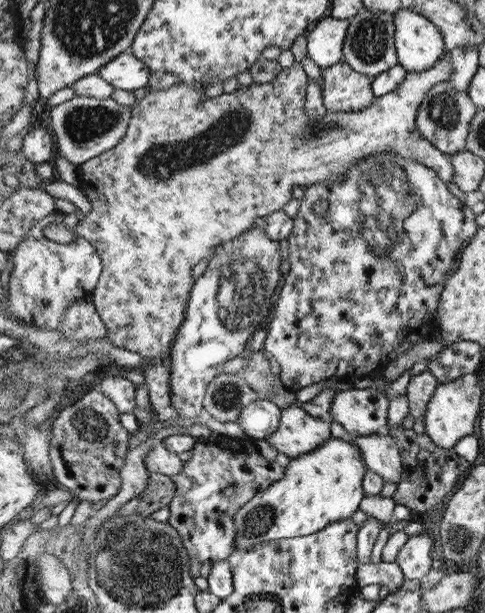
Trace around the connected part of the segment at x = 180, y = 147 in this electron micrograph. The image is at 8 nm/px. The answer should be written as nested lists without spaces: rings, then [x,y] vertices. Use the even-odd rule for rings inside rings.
[[[307,36],[299,37],[290,52],[294,58],[292,67],[282,68],[282,71],[270,82],[252,83],[249,87],[240,87],[230,94],[222,93],[214,98],[206,98],[206,86],[199,88],[198,85],[180,82],[167,89],[152,90],[150,94],[140,100],[136,99],[131,90],[114,89],[114,94],[110,96],[113,100],[116,100],[118,104],[132,106],[130,130],[128,130],[126,138],[122,140],[122,144],[80,165],[84,180],[89,179],[89,182],[84,182],[84,186],[86,186],[84,193],[91,201],[93,210],[83,219],[82,230],[79,230],[79,233],[93,241],[105,262],[104,274],[102,274],[101,282],[95,289],[92,299],[97,303],[97,309],[100,310],[102,318],[109,326],[109,336],[119,347],[140,353],[150,360],[164,361],[172,358],[170,354],[172,354],[174,343],[177,341],[177,334],[181,332],[186,317],[188,317],[189,302],[197,282],[194,280],[195,264],[201,258],[206,257],[212,247],[231,241],[239,234],[245,233],[255,226],[254,218],[256,216],[268,216],[276,213],[277,210],[282,210],[293,198],[291,191],[295,186],[304,188],[321,182],[334,182],[339,176],[347,176],[349,168],[352,168],[354,164],[369,156],[379,155],[381,152],[395,152],[406,160],[415,160],[418,164],[424,164],[431,171],[431,174],[437,175],[446,183],[453,180],[451,157],[430,144],[429,140],[420,134],[416,126],[418,109],[425,97],[428,96],[429,90],[439,82],[448,81],[450,75],[453,74],[453,63],[450,62],[449,51],[446,51],[445,56],[433,69],[428,69],[426,72],[407,73],[398,88],[377,97],[373,104],[368,105],[365,109],[356,112],[328,111],[321,119],[315,121],[310,118],[305,109],[306,89],[310,80],[303,67],[303,61],[308,57]]]

